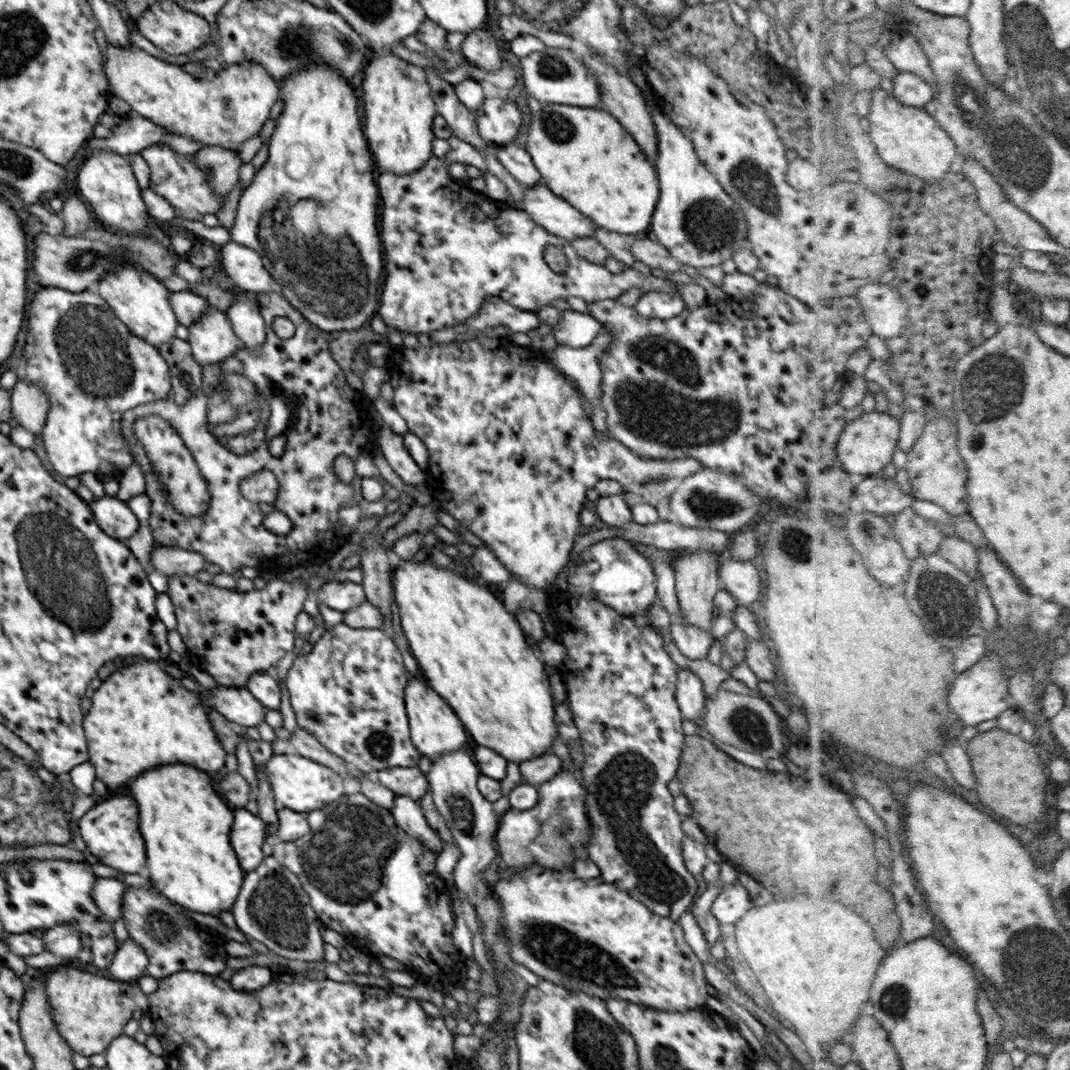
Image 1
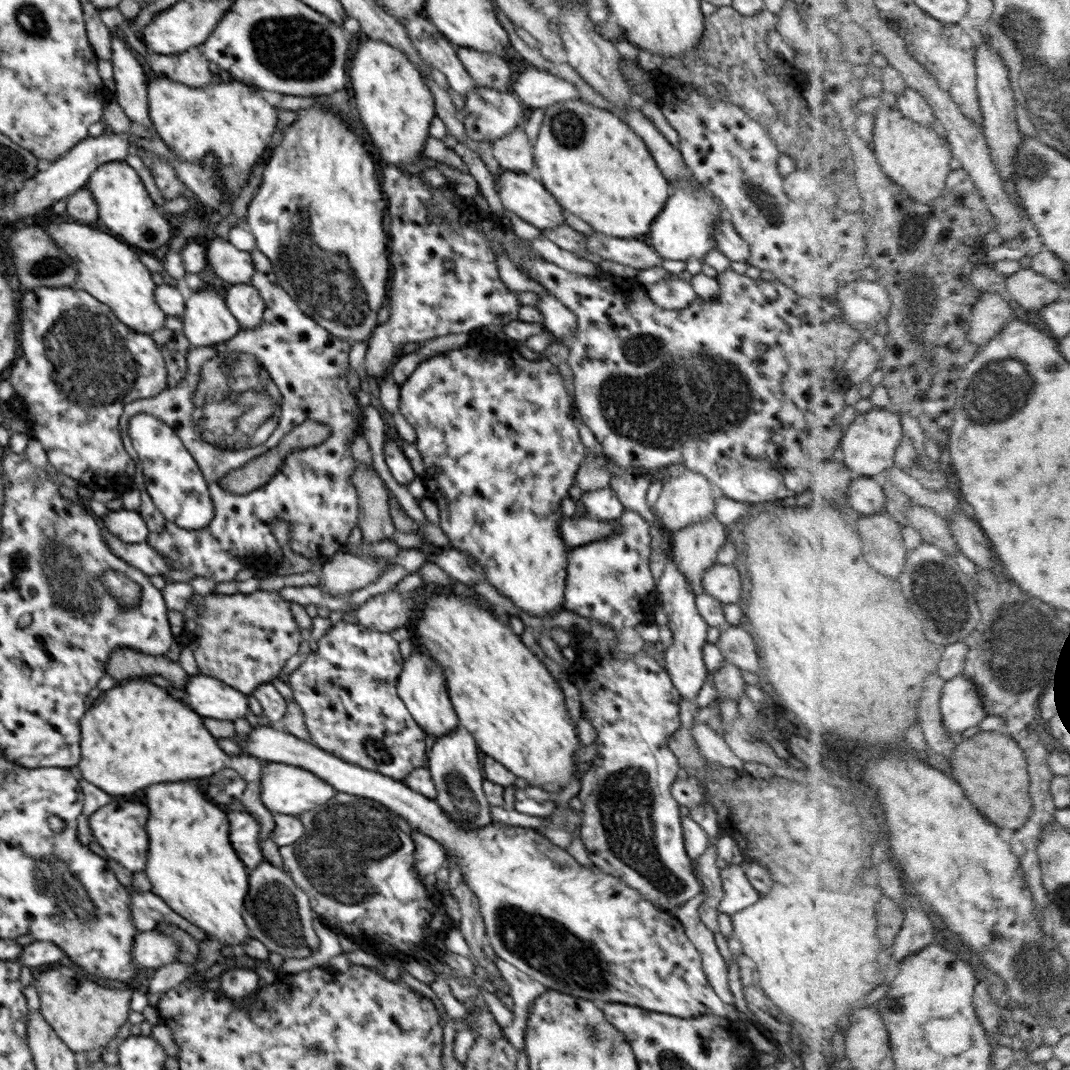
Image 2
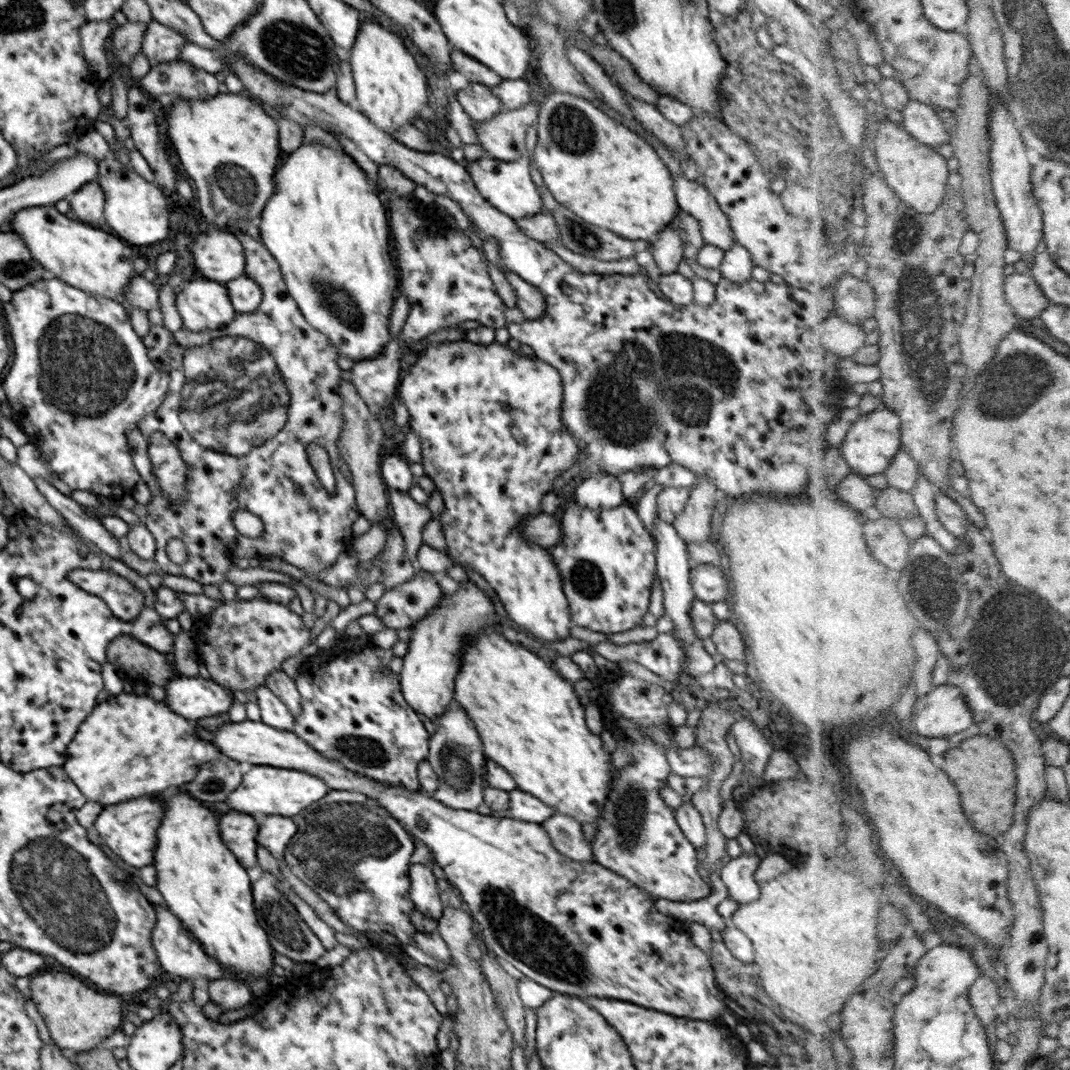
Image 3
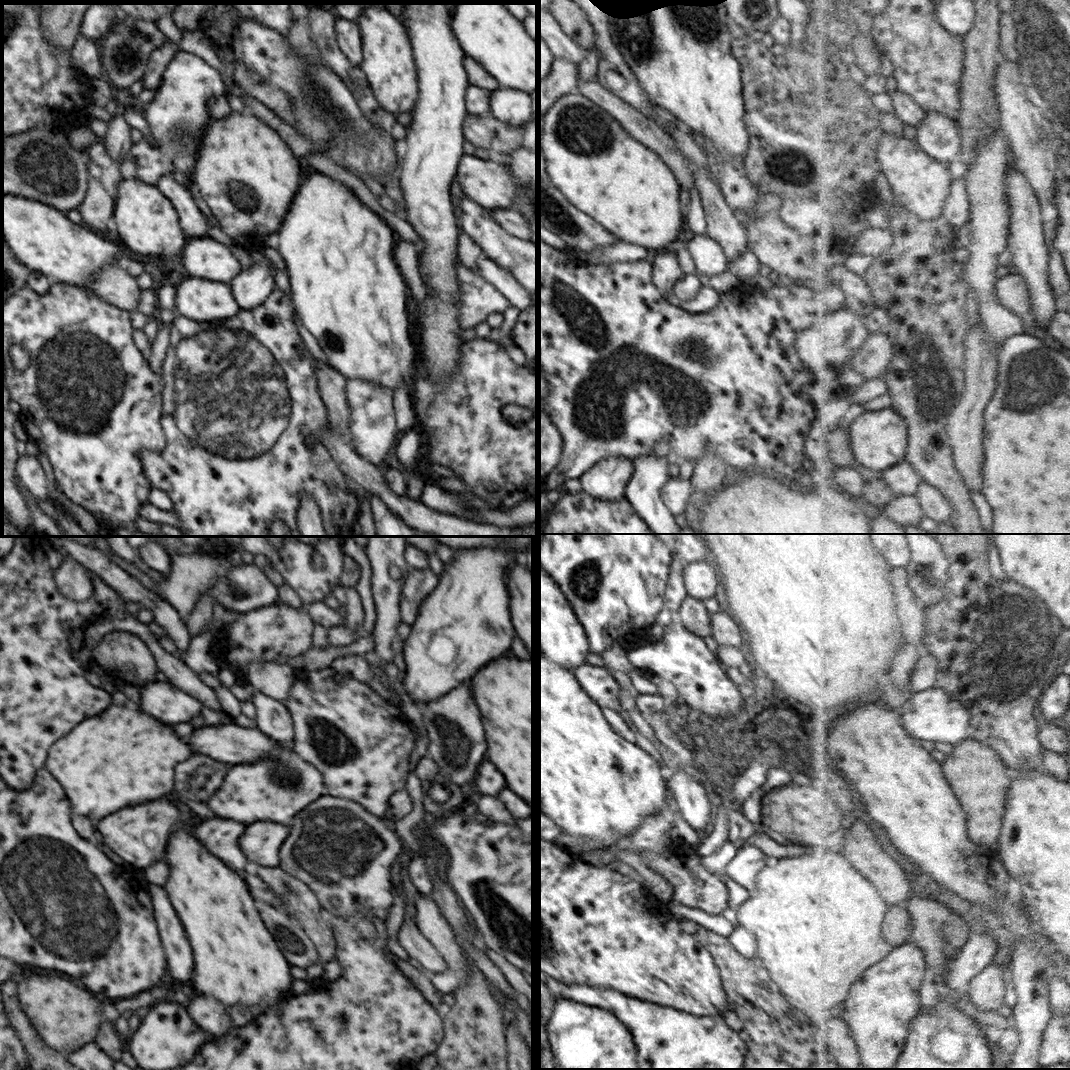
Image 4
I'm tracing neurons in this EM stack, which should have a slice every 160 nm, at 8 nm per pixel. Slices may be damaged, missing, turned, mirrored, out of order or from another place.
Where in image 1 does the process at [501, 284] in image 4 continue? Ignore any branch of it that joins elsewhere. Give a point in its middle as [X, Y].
[577, 330]

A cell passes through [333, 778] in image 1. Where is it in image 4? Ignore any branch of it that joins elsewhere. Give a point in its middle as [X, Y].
[275, 789]

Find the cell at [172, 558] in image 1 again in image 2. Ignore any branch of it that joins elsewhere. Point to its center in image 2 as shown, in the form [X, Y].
[142, 556]

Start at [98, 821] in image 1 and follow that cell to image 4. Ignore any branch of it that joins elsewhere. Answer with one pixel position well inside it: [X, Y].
[139, 835]

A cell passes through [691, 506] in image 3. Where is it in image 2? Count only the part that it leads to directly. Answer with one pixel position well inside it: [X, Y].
[695, 548]

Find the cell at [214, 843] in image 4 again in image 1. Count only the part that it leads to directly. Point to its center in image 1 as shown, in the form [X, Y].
[248, 833]

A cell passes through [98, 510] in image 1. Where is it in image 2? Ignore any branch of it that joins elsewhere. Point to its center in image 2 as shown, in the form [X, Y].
[127, 526]

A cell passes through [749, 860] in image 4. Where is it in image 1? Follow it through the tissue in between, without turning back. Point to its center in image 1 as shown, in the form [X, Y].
[734, 902]

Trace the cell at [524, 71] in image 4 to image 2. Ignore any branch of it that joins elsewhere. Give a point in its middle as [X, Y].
[460, 9]

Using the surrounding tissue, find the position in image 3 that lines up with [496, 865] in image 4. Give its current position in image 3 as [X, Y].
[501, 863]

